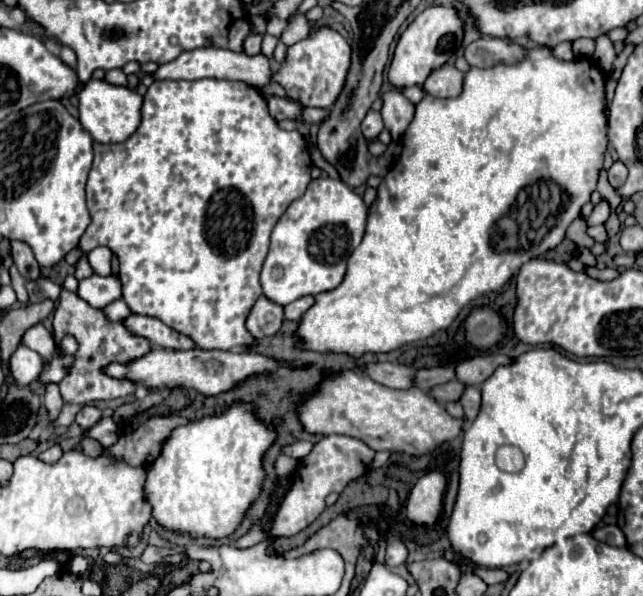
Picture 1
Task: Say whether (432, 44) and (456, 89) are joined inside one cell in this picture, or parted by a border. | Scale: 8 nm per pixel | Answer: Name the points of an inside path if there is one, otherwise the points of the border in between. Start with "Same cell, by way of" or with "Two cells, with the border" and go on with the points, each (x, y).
Two cells, with the border (423, 85), (424, 81), (428, 79), (428, 77), (432, 74), (432, 71), (436, 71), (437, 68), (443, 67), (446, 63), (452, 61)

